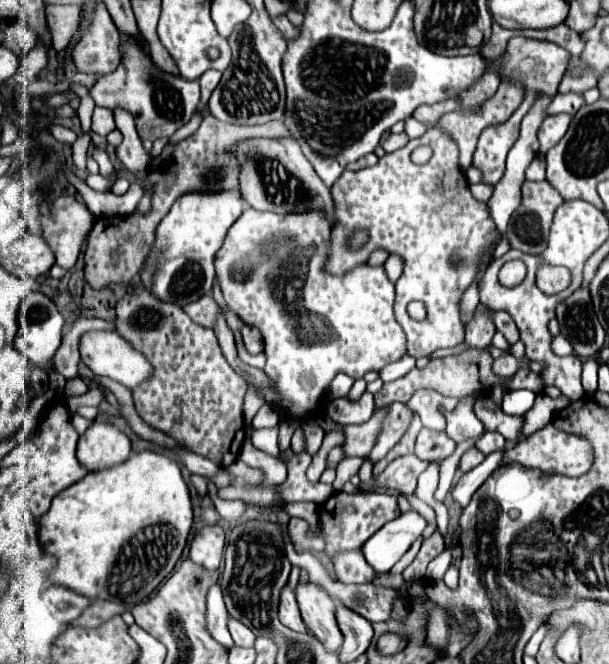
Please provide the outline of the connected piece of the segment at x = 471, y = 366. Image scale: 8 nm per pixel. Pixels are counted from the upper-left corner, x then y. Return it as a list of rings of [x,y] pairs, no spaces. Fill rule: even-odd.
[[[477,349],[477,351],[463,351],[459,355],[451,355],[451,357],[443,357],[443,359],[433,359],[433,361],[429,361],[429,365],[425,369],[413,369],[413,371],[409,371],[405,377],[401,377],[397,381],[385,383],[381,387],[381,391],[375,393],[375,401],[377,401],[377,407],[389,405],[389,403],[395,403],[395,401],[407,403],[417,389],[427,389],[427,387],[439,391],[441,395],[459,397],[459,399],[467,397],[471,393],[473,395],[477,395],[477,393],[489,393],[489,389],[493,389],[493,387],[503,387],[503,391],[517,389],[529,389],[533,393],[543,393],[545,391],[543,377],[537,375],[537,373],[533,373],[529,367],[521,367],[511,377],[495,375],[491,353],[487,349]]]

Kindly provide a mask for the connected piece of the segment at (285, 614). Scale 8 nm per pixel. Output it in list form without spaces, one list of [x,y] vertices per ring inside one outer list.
[[[285,587],[281,591],[281,605],[279,605],[279,621],[283,625],[287,625],[289,629],[293,631],[299,631],[299,633],[305,633],[307,627],[301,619],[301,613],[299,613],[299,607],[297,607],[297,601],[295,601],[295,593],[291,593],[289,587]]]

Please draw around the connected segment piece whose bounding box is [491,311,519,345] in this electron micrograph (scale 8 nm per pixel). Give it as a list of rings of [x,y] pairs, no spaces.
[[[491,311],[491,319],[493,319],[495,327],[505,335],[505,339],[511,345],[519,339],[519,329],[517,329],[515,321],[509,317],[509,313],[505,313],[505,311]]]

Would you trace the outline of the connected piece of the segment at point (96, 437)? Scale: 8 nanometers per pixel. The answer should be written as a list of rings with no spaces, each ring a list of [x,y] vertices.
[[[93,421],[79,437],[77,457],[89,471],[99,471],[125,461],[131,453],[131,439],[113,423]]]

